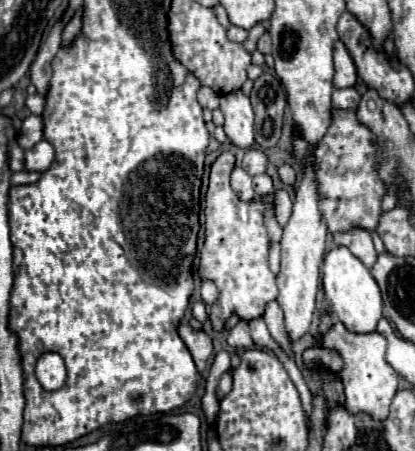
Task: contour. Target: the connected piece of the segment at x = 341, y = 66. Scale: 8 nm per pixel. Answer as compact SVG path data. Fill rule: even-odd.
M340 40L334 42L334 68L336 68L336 74L334 74L336 88L348 88L348 86L356 84L356 80L358 80L356 64Z

